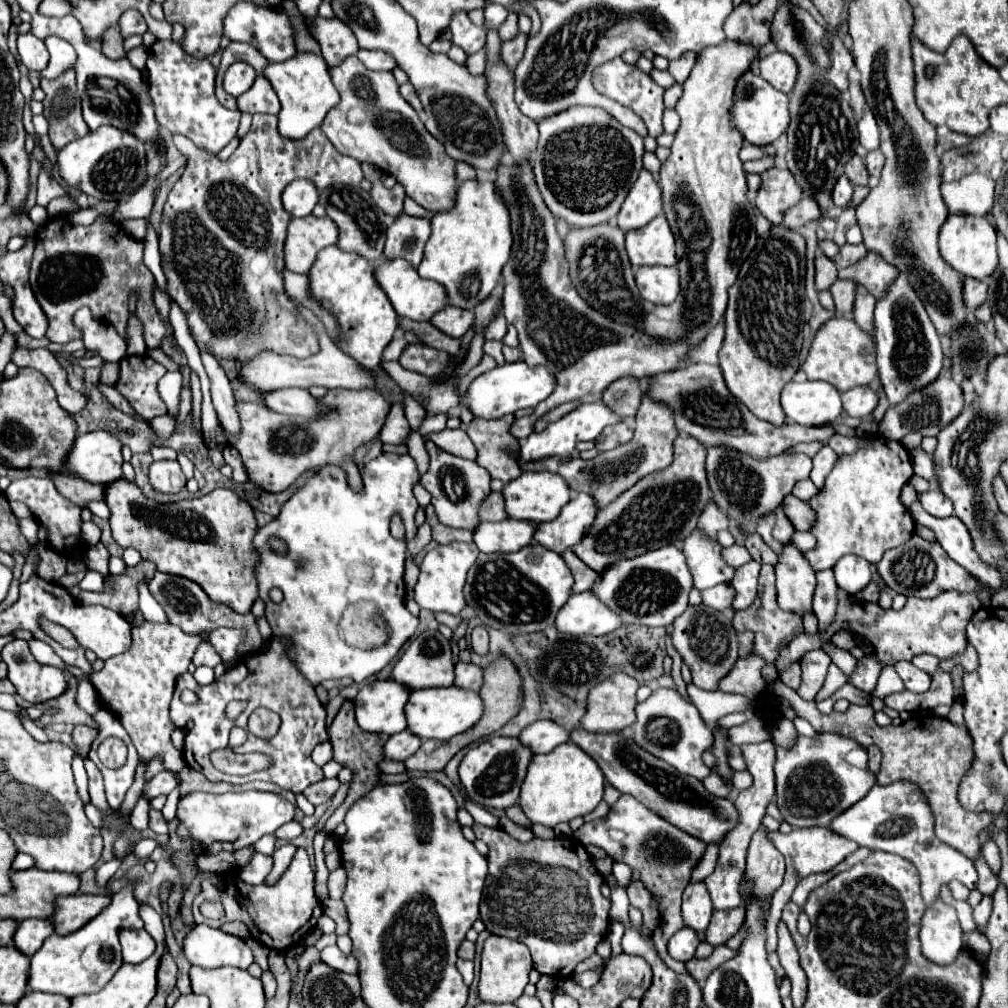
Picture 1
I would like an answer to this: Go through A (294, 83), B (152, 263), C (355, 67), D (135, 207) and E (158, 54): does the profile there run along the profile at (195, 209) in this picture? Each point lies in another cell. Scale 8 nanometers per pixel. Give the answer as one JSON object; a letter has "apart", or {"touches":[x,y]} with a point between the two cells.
{"A":{"touches":[288,137]},"B":{"touches":[160,261]},"C":{"touches":[336,148]},"D":{"touches":[186,159]},"E":{"touches":[194,143]}}

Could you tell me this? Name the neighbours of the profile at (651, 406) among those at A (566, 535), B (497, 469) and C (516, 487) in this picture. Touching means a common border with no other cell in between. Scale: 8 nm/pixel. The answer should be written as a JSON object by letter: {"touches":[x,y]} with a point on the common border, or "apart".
{"A":{"touches":[588,495]},"B":{"touches":[518,462]},"C":{"touches":[552,473]}}

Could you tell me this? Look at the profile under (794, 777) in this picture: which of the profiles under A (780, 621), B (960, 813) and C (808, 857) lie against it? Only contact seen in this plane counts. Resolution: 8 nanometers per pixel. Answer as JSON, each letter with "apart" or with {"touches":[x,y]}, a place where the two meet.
{"A":"apart","B":{"touches":[840,734]},"C":{"touches":[812,826]}}

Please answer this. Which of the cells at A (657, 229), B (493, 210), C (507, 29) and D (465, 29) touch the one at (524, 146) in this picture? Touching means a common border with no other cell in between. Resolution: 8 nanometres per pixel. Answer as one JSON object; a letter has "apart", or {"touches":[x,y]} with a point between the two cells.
{"A":"apart","B":"apart","C":{"touches":[499,35]},"D":{"touches":[485,37]}}

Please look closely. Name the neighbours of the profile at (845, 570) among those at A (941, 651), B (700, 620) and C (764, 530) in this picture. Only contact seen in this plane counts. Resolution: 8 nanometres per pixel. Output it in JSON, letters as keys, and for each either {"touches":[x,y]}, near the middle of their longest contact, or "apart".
{"A":{"touches":[846,592]},"B":"apart","C":"apart"}

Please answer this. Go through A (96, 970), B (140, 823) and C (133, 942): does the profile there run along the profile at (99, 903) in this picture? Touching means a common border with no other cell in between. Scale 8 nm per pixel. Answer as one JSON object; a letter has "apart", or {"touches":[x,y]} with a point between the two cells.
{"A":{"touches":[88,920]},"B":"apart","C":"apart"}

